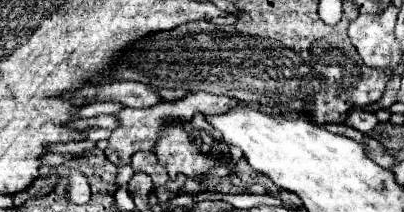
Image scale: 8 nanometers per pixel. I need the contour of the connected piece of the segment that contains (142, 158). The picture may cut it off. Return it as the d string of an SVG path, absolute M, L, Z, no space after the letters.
M138 151L138 153L134 153L134 155L132 155L132 169L150 175L156 187L160 187L162 183L168 181L166 169L158 163L158 159L156 159L154 153L146 153L146 151Z

